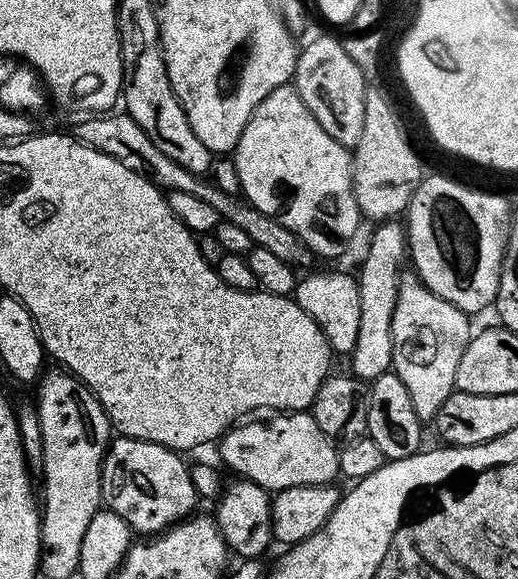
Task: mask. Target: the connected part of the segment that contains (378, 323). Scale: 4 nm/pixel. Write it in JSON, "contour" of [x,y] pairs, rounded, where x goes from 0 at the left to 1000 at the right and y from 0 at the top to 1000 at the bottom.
{"contour":[[[772,380],[734,383],[722,396],[728,397],[712,416],[697,472],[687,473],[693,489],[693,580],[670,617],[670,623],[681,629],[680,642],[707,661],[757,639],[755,551],[763,544],[763,516],[778,477],[774,456],[786,451],[786,396]]]}

